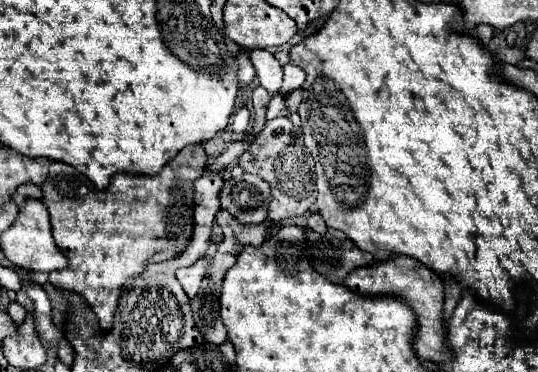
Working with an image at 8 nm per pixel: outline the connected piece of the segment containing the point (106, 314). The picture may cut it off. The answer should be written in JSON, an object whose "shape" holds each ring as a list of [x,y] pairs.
{"shape":[[[187,146],[179,152],[179,156],[175,156],[169,164],[165,164],[165,168],[161,170],[161,174],[157,176],[135,176],[135,174],[115,174],[109,188],[107,190],[95,190],[95,186],[91,186],[91,182],[85,180],[83,174],[79,174],[75,168],[71,168],[69,164],[63,164],[63,162],[51,162],[49,166],[49,178],[47,182],[41,186],[43,190],[43,204],[47,206],[47,212],[49,212],[49,218],[51,218],[51,228],[55,232],[55,244],[57,248],[67,256],[69,260],[69,266],[63,268],[63,270],[57,270],[57,272],[51,272],[49,274],[49,284],[53,284],[55,288],[59,290],[67,290],[67,292],[75,292],[79,294],[87,306],[97,314],[99,318],[99,328],[105,332],[111,328],[113,324],[113,314],[117,310],[117,304],[119,304],[119,296],[123,292],[123,286],[133,278],[133,276],[139,276],[147,264],[151,262],[165,262],[165,260],[173,260],[173,256],[179,256],[183,250],[185,250],[185,244],[189,240],[189,236],[193,234],[193,182],[205,172],[205,164],[207,164],[207,156],[203,152],[201,146]]]}

